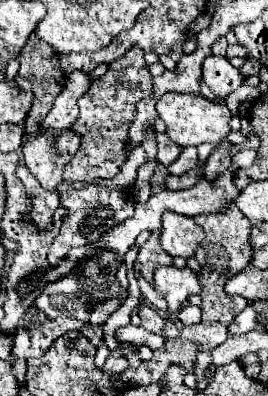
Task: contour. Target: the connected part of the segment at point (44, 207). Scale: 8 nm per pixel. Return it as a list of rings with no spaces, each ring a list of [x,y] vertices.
[[[25,166],[17,168],[17,176],[25,184],[27,196],[31,198],[31,218],[35,220],[39,230],[45,230],[51,224],[53,212],[59,206],[59,192],[43,190],[43,186],[39,186],[39,182],[35,182],[35,176]]]

